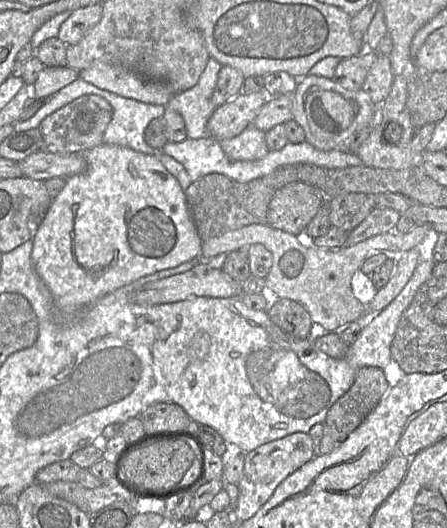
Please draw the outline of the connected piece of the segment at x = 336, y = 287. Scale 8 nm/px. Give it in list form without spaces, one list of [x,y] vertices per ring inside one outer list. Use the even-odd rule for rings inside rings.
[[[266,223],[250,224],[225,231],[203,241],[201,245],[201,258],[203,260],[210,259],[220,253],[229,253],[237,249],[246,249],[248,246],[256,243],[262,244],[271,252],[273,257],[271,269],[265,277],[266,289],[264,293],[271,298],[286,298],[300,303],[308,311],[312,322],[318,323],[325,329],[333,332],[342,329],[351,322],[366,315],[368,312],[380,312],[377,311],[378,292],[369,304],[361,303],[353,294],[351,278],[355,271],[360,268],[363,261],[372,255],[381,253],[382,251],[407,252],[423,241],[428,230],[429,228],[425,226],[416,226],[407,233],[401,233],[395,230],[394,232],[387,232],[370,237],[351,246],[343,246],[340,248],[319,248],[304,246],[300,241],[300,236],[272,228]]]

